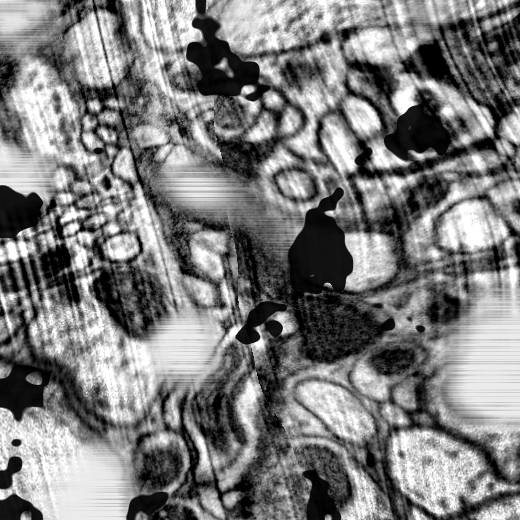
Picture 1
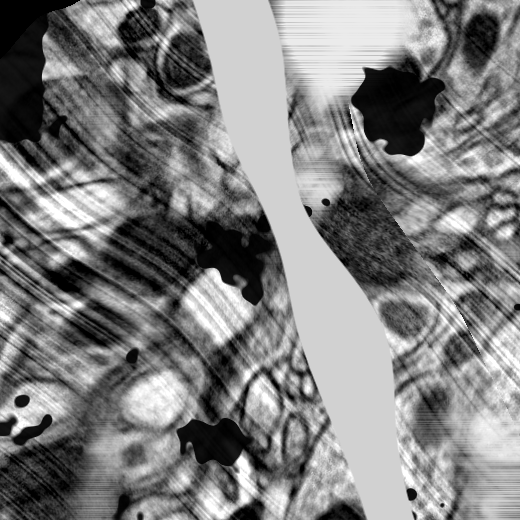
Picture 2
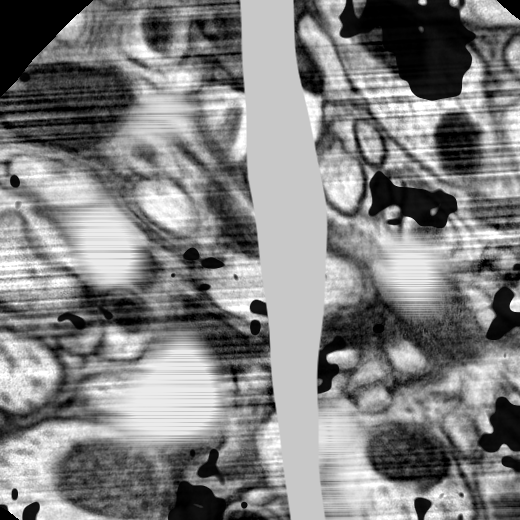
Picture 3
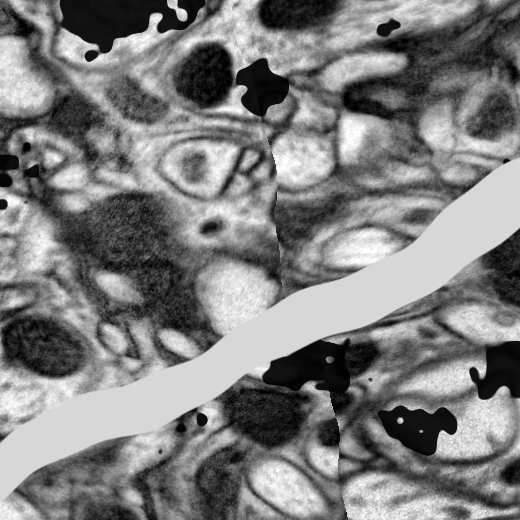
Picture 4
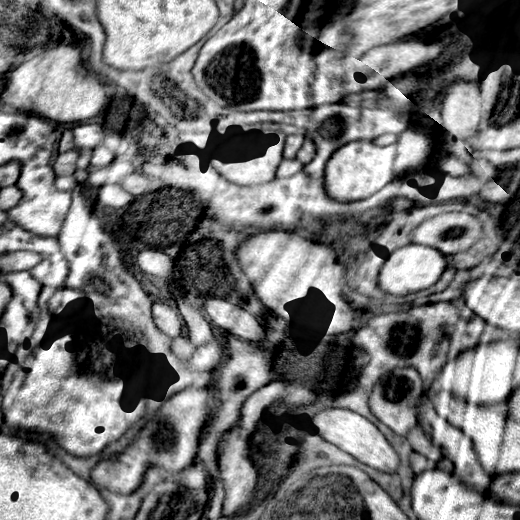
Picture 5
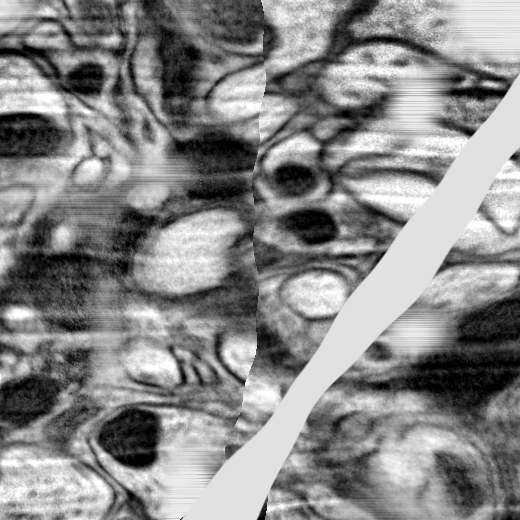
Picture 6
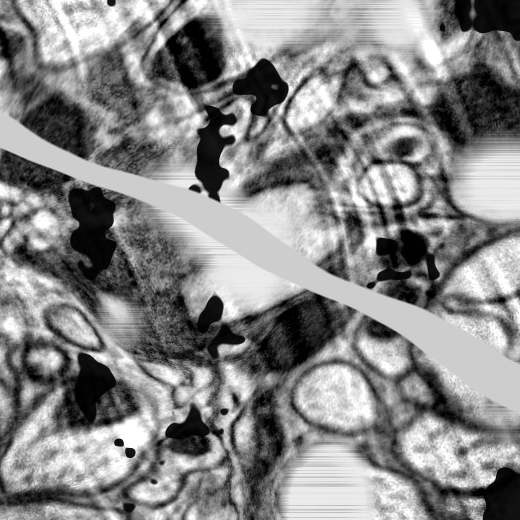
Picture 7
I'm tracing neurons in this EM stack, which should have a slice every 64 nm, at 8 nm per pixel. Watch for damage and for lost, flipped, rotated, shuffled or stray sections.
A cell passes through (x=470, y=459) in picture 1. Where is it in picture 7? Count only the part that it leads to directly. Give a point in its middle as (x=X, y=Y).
(x=457, y=458)

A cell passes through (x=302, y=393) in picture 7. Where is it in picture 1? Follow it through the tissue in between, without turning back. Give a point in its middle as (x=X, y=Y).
(x=342, y=412)

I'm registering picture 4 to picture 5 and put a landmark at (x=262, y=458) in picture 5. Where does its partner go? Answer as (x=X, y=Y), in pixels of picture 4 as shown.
(x=200, y=502)

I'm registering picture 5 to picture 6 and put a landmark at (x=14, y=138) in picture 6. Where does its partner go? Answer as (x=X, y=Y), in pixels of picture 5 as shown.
(x=96, y=348)

